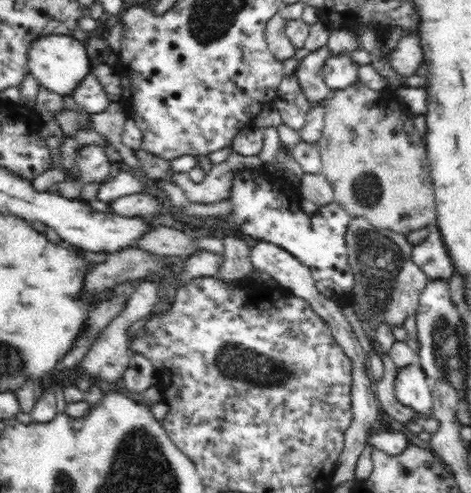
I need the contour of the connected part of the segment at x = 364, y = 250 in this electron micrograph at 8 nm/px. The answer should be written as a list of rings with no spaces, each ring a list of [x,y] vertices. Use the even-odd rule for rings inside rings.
[[[351,217],[345,241],[350,267],[355,276],[352,292],[355,304],[360,307],[359,318],[364,317],[374,330],[378,330],[380,323],[388,323],[390,328],[403,326],[409,315],[414,316],[421,290],[430,281],[426,273],[412,261],[413,245],[400,233],[379,232],[364,217]]]

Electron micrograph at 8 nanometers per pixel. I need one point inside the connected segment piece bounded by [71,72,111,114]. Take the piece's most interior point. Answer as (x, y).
(89, 94)

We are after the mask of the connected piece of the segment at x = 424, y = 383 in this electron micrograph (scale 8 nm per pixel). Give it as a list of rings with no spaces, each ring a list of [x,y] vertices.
[[[410,364],[408,368],[398,370],[394,388],[396,401],[422,414],[424,419],[431,418],[433,412],[431,380],[419,364]]]

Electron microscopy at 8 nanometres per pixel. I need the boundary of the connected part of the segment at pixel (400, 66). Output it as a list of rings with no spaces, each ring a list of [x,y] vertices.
[[[418,32],[404,35],[386,55],[390,66],[398,74],[407,77],[418,74],[418,68],[424,60],[420,35]]]

